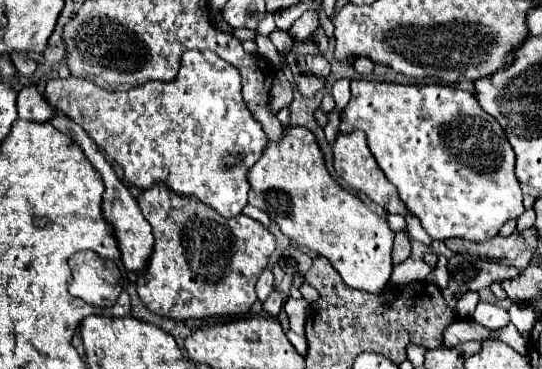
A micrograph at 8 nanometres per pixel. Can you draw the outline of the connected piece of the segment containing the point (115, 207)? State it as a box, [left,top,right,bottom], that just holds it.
[51,110,153,272]

